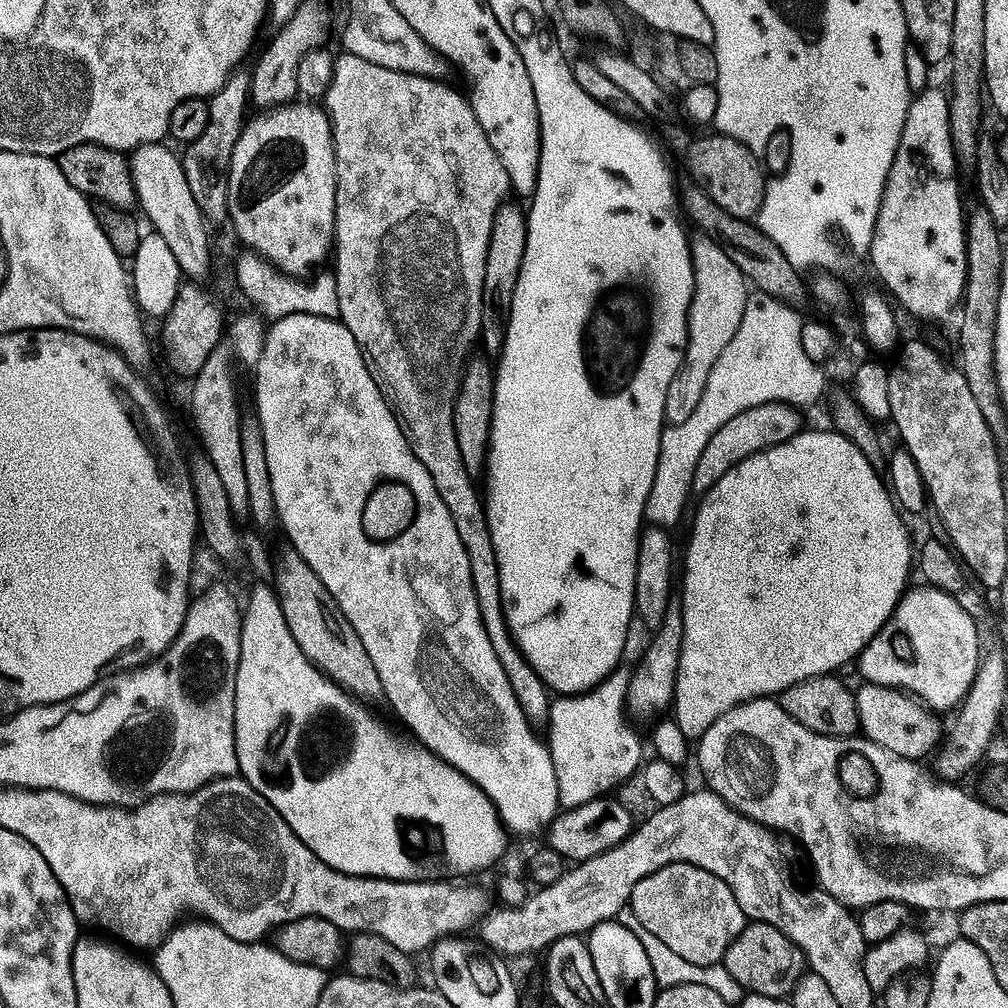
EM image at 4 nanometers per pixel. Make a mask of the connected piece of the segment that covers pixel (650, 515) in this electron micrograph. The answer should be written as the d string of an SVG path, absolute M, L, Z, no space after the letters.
M764 292L749 295L742 326L738 326L738 334L730 338L730 346L722 350L722 358L714 362L706 390L702 390L702 402L698 402L694 414L690 414L686 422L665 427L660 435L658 466L644 507L644 518L649 525L672 530L683 518L684 503L693 495L694 466L698 466L706 442L710 442L714 433L725 422L730 422L734 414L763 404L790 404L797 410L804 410L823 394L825 369L806 358L806 350L802 350L805 317L795 311L791 303Z

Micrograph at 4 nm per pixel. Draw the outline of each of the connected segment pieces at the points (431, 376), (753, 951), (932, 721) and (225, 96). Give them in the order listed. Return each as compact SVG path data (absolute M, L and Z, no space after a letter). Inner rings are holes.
M345 51L334 59L334 78L330 78L330 86L322 98L322 107L328 113L332 124L332 145L336 159L336 197L334 198L334 214L336 215L336 239L334 241L334 260L336 256L336 289L338 290L338 317L341 324L354 334L354 342L358 342L360 353L364 356L366 366L374 378L380 393L386 398L390 410L395 414L398 426L418 462L426 466L430 478L434 478L434 490L446 502L446 510L450 510L450 518L454 518L454 527L458 529L458 538L462 538L462 546L466 546L466 558L470 560L470 574L474 594L478 598L478 614L482 614L482 626L486 626L486 638L490 638L490 646L494 646L494 654L498 654L498 662L502 662L502 670L506 670L506 679L514 690L526 718L533 722L544 722L548 718L550 690L538 678L538 674L526 662L524 655L518 650L514 638L504 621L500 583L498 582L498 562L494 558L494 542L490 542L488 519L484 513L484 501L481 493L476 493L473 477L468 475L466 466L462 466L462 454L458 454L458 438L454 438L454 410L456 392L460 388L460 378L466 359L469 357L472 340L468 337L468 328L460 320L472 320L478 326L482 322L482 274L486 274L486 250L490 246L490 230L494 226L494 214L500 205L510 196L510 185L506 166L502 166L502 158L494 154L494 146L490 146L490 138L486 138L486 130L478 122L469 97L463 91L451 88L443 79L420 77L414 74L399 73L388 70L372 62Z
M761 920L745 923L738 938L734 938L734 942L730 942L730 946L724 951L722 963L724 969L730 974L730 978L734 978L734 982L743 986L745 993L754 996L787 997L791 993L792 987L798 982L798 978L803 976L806 971L806 961L800 947L794 942L790 942L790 938L786 938L786 934L782 934L782 930Z
M867 682L861 683L861 685L861 688L855 689L855 694L860 732L864 739L872 740L896 756L917 762L923 761L923 756L928 751L931 753L941 743L941 717L937 713L929 710L919 700L903 690Z
M234 70L228 81L212 96L207 97L208 121L202 134L183 145L180 164L184 167L186 182L190 182L190 194L198 202L198 210L209 225L225 223L228 220L228 171L234 146L242 134L250 109L252 90L251 71Z

